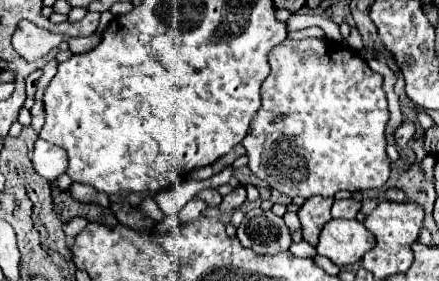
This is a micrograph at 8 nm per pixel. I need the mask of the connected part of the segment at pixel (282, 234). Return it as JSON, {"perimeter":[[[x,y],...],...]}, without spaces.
{"perimeter":[[[251,209],[237,227],[237,239],[243,247],[249,247],[257,253],[281,253],[291,247],[291,233],[283,217],[273,215],[271,211]]]}

